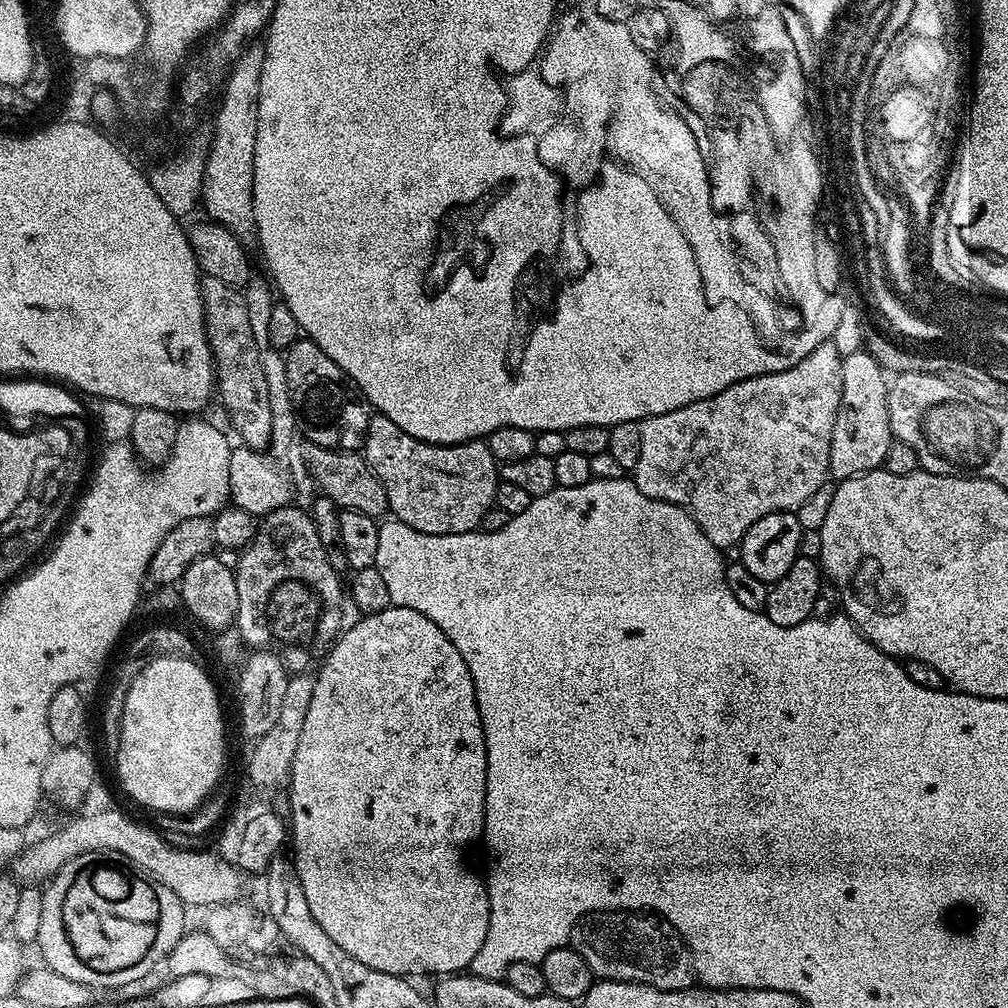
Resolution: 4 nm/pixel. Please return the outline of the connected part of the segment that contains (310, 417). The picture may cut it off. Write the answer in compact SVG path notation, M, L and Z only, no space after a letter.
M307 338L293 341L284 360L299 435L304 435L308 444L332 451L359 453L373 413L356 383L313 340Z

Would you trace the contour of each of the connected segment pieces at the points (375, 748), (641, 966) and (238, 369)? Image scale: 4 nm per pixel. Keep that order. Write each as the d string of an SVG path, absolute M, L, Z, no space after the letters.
M393 606L378 614L361 615L359 619L357 624L352 624L349 628L347 625L336 637L335 644L328 649L319 665L319 667L321 666L320 673L316 672L314 676L313 698L310 700L310 708L302 725L302 736L298 741L298 750L294 754L290 777L290 787L292 786L292 824L290 820L290 848L292 844L292 849L290 852L294 857L298 878L302 878L302 890L306 890L306 902L310 902L310 914L314 918L314 922L318 922L318 926L322 926L322 930L326 930L326 934L330 934L330 938L334 942L338 942L338 946L342 950L346 950L346 954L350 954L350 958L358 958L358 962L362 962L374 970L382 970L386 974L405 978L417 978L416 976L443 978L449 974L460 974L471 965L474 954L478 954L478 950L482 950L482 942L486 942L486 930L490 930L488 885L485 877L481 873L479 876L472 869L471 862L468 861L468 851L475 844L477 847L484 835L484 807L486 806L486 742L482 730L482 718L478 714L474 682L470 678L470 670L466 666L466 662L462 662L462 654L458 654L458 650L454 646L454 642L450 642L450 638L446 638L446 634L442 634L442 630L438 630L438 626L434 626L434 622L430 622L430 618L426 618L426 614L422 614L418 610Z
M613 910L585 916L579 924L574 926L570 946L575 952L582 954L582 958L586 958L586 966L590 966L590 970L597 977L605 980L625 980L631 984L649 984L671 992L691 988L697 983L696 971L692 965L692 955L684 944L684 938L652 914Z
M204 276L200 282L200 295L204 297L204 329L208 331L208 345L212 351L218 400L220 396L233 430L244 439L241 440L243 447L262 450L258 448L272 444L270 403L243 291L231 288L219 278Z

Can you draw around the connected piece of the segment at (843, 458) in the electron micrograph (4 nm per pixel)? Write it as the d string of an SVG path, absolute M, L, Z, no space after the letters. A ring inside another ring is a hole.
M867 352L847 353L842 362L842 402L834 422L830 442L828 471L837 481L849 480L862 472L881 467L894 441L888 413L888 386L890 380L875 358Z

